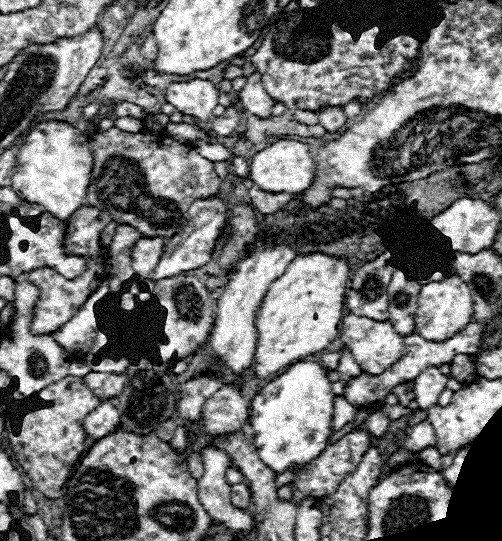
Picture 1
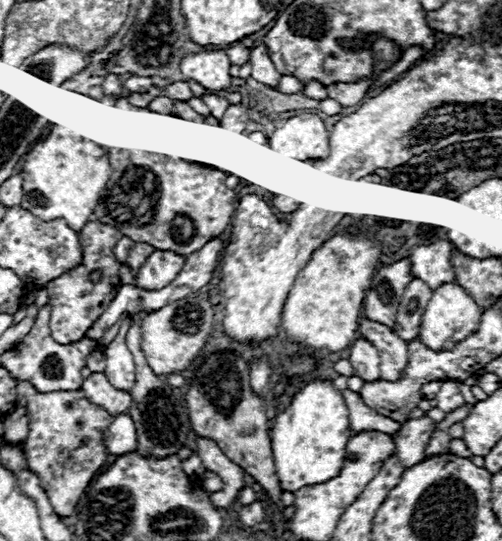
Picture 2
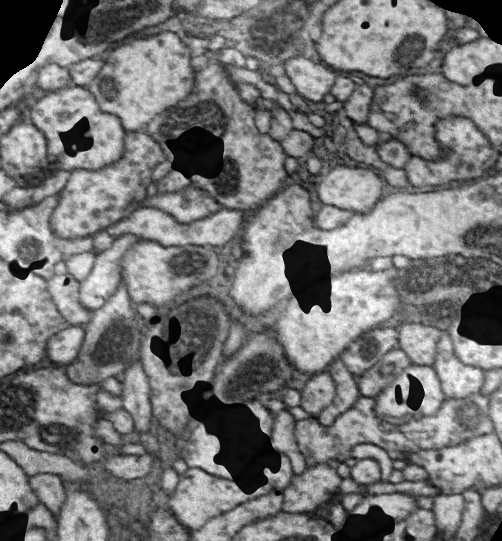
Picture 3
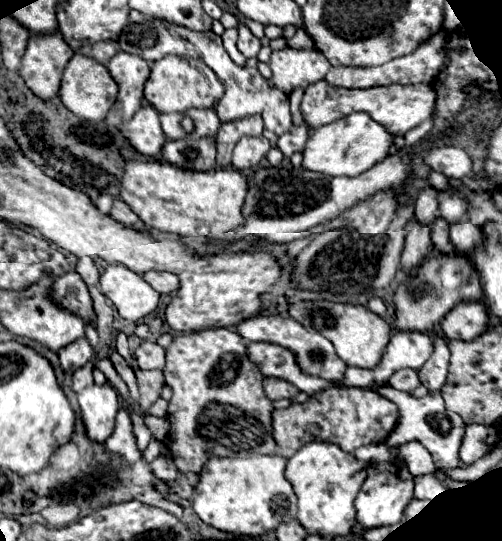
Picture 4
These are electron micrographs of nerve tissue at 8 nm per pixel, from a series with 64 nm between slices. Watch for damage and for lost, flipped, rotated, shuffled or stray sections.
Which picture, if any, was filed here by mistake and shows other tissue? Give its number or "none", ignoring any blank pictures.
none

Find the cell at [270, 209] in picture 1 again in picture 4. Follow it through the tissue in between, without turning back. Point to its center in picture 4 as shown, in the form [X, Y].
[164, 282]

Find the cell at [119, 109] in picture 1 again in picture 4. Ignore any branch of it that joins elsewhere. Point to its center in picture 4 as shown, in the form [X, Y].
[161, 467]

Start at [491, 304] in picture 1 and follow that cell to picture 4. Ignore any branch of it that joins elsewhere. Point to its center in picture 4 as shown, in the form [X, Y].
[130, 72]

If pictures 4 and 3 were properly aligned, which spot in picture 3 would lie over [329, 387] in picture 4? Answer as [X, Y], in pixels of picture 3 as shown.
[135, 208]

